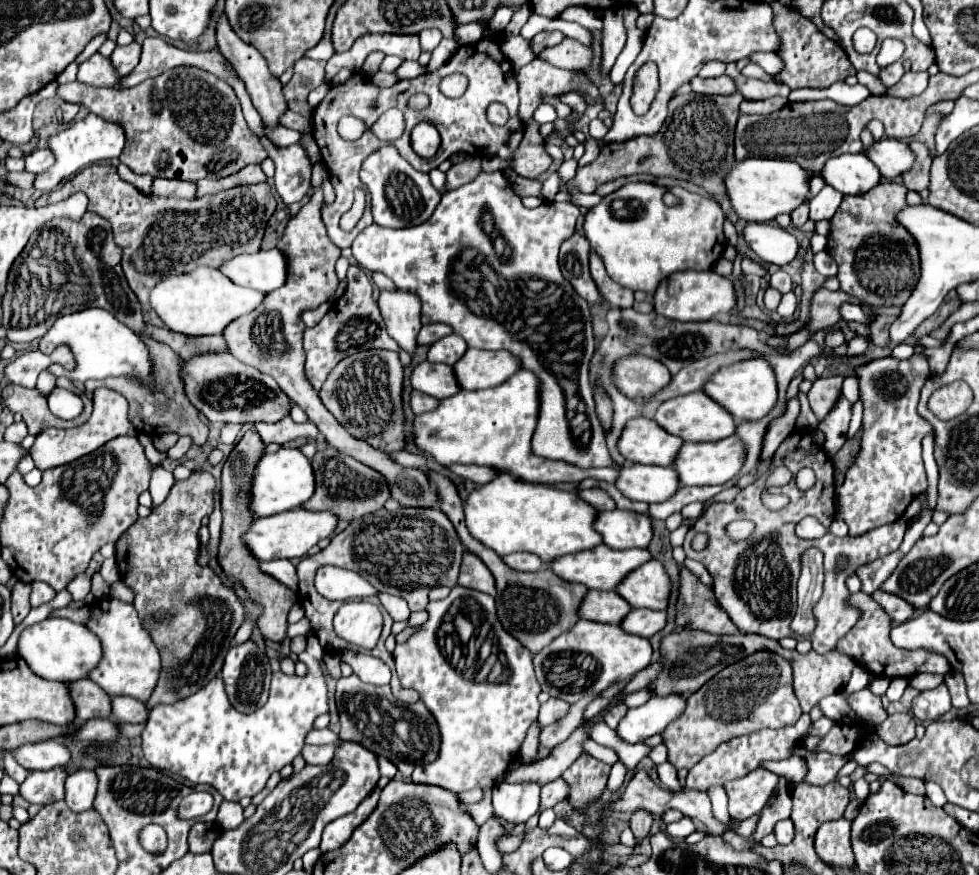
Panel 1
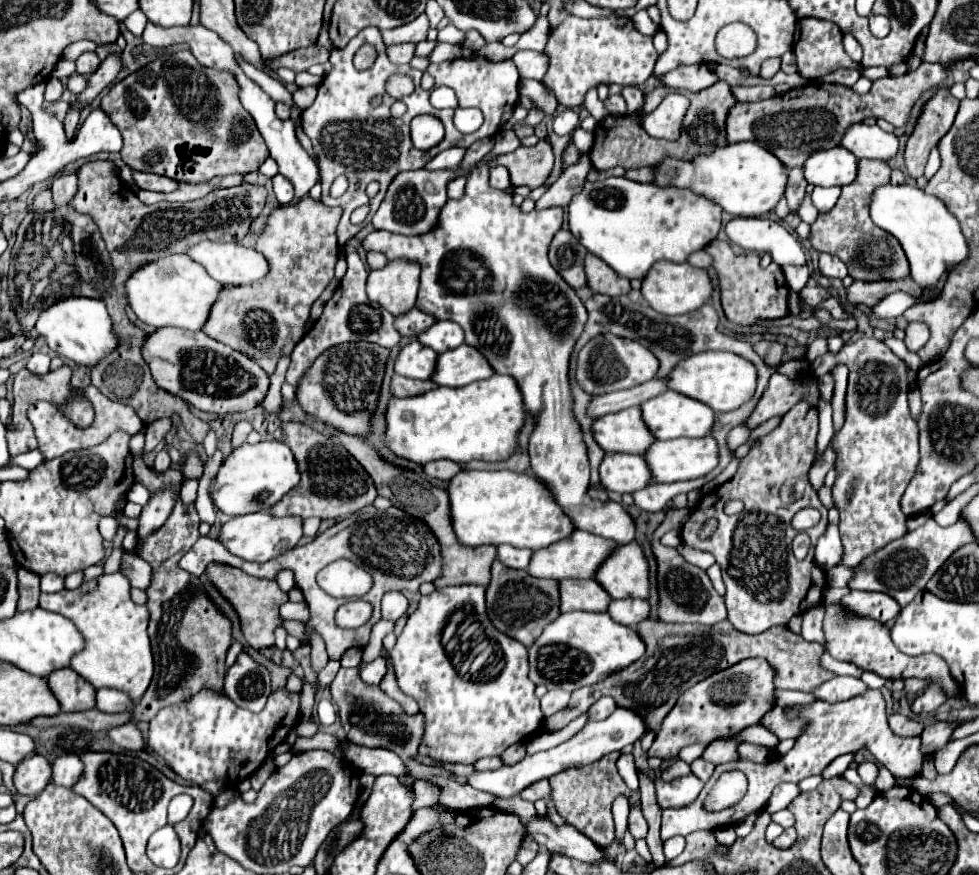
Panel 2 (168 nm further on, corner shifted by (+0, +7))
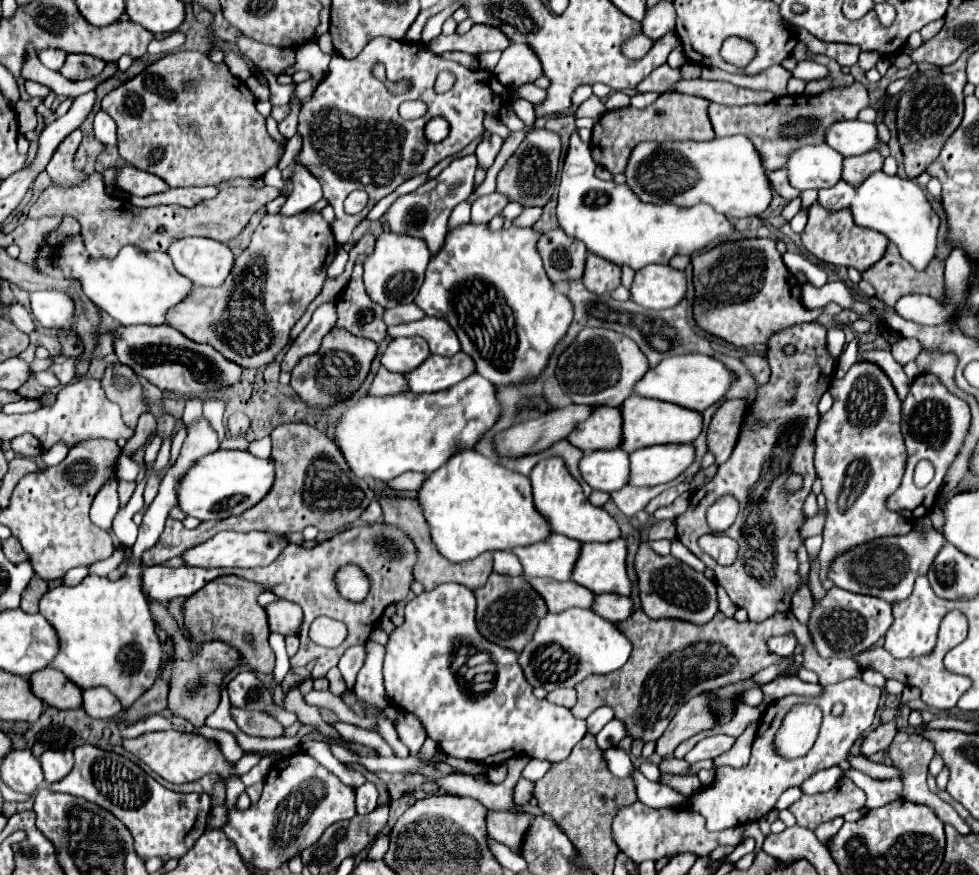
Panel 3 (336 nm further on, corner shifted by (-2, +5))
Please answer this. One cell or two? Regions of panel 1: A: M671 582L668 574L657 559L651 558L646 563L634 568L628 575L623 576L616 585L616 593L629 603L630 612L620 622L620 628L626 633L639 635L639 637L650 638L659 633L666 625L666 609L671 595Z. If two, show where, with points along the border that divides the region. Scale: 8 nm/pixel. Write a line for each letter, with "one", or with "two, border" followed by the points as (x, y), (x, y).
A: two, border (631, 608), (647, 607), (664, 610)

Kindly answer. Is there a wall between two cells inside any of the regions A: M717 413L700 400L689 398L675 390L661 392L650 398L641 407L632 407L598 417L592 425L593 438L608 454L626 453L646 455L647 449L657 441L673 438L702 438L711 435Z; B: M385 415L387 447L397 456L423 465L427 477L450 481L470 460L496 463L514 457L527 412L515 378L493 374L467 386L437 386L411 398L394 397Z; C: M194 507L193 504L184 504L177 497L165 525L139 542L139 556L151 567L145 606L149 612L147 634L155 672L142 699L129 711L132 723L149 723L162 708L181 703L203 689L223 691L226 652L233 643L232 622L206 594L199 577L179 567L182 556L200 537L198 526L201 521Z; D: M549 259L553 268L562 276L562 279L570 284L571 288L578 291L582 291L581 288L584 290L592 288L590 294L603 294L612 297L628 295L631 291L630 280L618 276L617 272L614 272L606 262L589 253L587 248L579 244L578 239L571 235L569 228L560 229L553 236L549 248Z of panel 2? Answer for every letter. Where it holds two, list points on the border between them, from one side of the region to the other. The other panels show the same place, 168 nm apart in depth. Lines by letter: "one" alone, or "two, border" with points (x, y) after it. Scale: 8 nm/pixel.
A: two, border (641, 407), (641, 415), (645, 425), (657, 440)
B: two, border (422, 464), (432, 459), (446, 457), (463, 465)
C: one
D: two, border (587, 251), (583, 261), (587, 287)

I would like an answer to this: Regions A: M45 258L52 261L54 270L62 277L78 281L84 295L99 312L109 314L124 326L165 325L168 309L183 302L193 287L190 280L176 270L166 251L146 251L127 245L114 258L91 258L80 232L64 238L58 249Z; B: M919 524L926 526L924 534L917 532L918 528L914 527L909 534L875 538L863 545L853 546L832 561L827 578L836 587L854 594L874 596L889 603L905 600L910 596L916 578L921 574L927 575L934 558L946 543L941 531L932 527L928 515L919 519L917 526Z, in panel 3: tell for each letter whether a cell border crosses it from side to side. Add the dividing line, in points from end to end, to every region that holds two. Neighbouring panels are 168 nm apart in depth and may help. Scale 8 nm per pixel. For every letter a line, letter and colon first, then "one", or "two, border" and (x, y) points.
A: one
B: one

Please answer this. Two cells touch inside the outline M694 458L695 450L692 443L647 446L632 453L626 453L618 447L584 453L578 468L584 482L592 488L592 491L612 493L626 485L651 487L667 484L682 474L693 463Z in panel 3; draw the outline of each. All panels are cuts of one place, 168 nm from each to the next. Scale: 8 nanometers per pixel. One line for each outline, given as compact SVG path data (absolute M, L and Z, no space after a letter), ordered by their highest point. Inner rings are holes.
M691 444L655 445L629 453L627 485L651 487L667 484L682 474L694 461Z
M621 448L584 453L578 463L582 478L592 491L612 493L627 485L629 453Z

